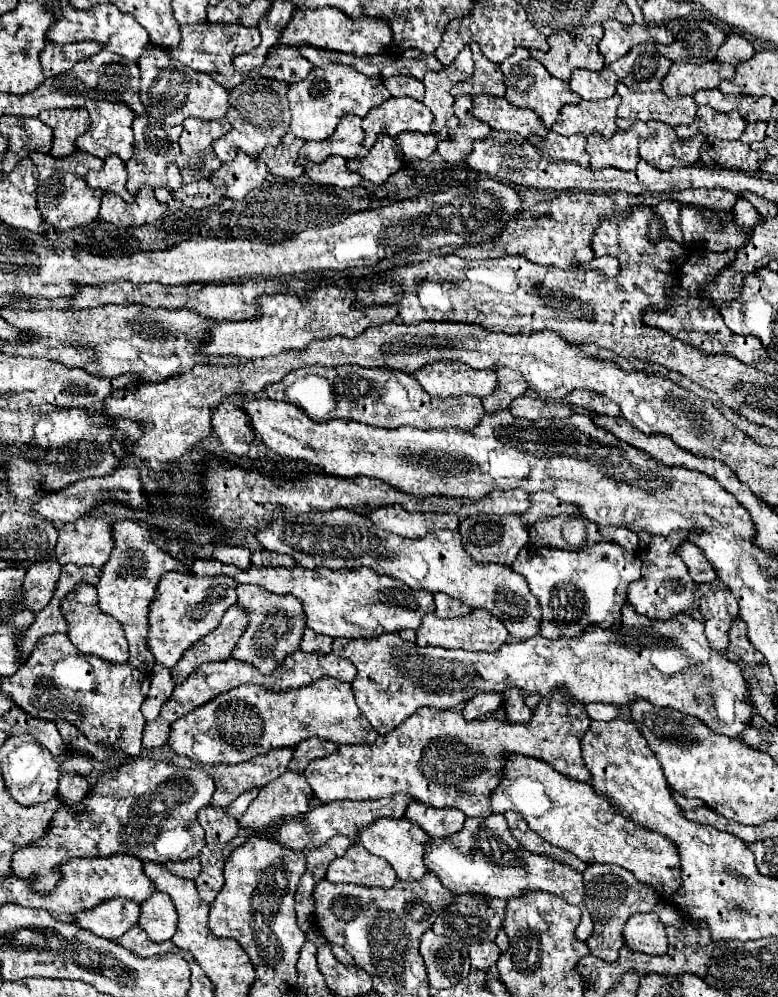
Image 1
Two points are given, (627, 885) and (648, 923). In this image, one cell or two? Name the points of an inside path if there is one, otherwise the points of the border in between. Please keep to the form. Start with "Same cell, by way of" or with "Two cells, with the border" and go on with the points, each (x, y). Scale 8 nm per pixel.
Two cells, with the border (625, 945), (623, 930), (626, 926), (627, 920), (629, 920), (629, 918), (631, 916), (634, 916), (635, 914), (642, 914), (653, 911)

